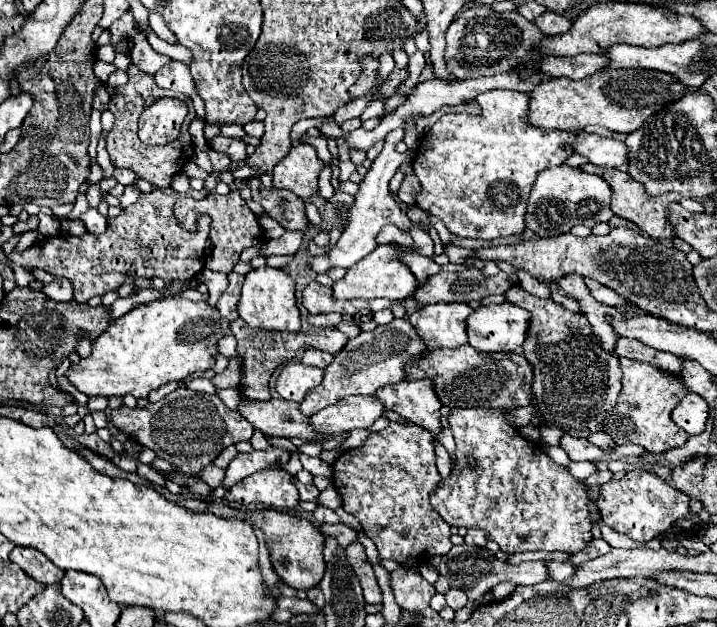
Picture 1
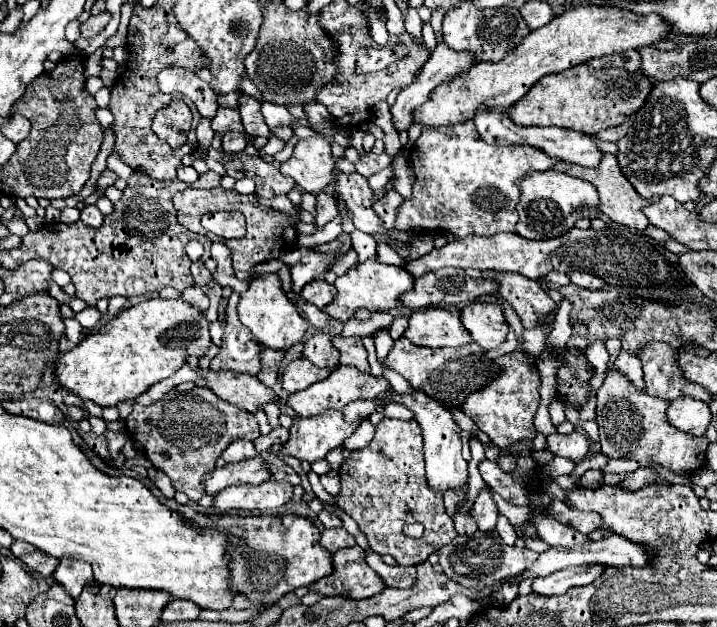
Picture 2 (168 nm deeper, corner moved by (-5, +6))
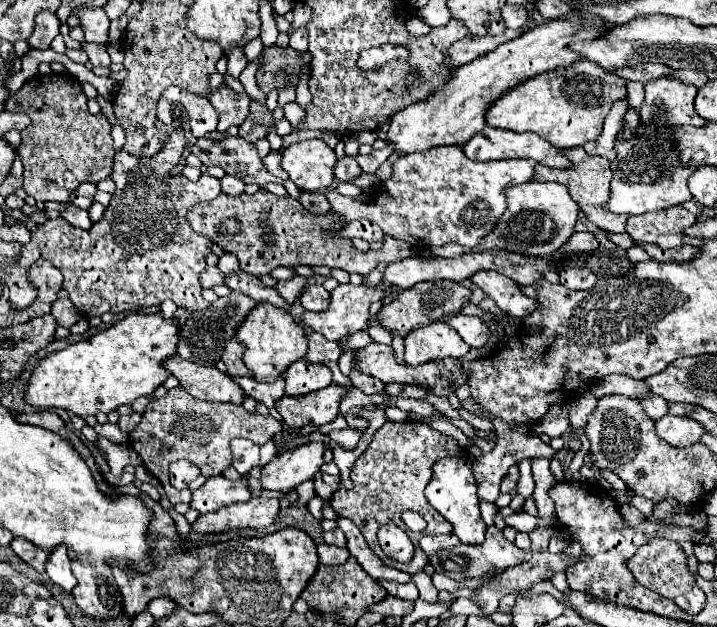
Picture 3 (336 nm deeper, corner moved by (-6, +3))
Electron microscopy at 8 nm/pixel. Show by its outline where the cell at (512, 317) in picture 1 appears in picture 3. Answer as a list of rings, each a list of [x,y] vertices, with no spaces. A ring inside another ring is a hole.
[[[452,315],[448,323],[458,331],[458,335],[470,345],[470,347],[484,347],[490,339],[488,323],[480,317],[468,317],[468,315]]]

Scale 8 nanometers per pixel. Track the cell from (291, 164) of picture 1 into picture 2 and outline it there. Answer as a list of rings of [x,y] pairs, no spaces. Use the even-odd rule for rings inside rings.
[[[321,136],[303,138],[297,142],[293,156],[281,164],[281,174],[291,176],[303,192],[319,194],[331,180],[335,160],[331,144]]]

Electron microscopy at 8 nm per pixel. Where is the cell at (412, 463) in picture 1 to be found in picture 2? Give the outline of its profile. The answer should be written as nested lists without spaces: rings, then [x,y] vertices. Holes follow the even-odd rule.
[[[381,420],[373,442],[363,450],[351,452],[351,458],[343,462],[339,476],[341,490],[335,496],[335,504],[357,522],[373,552],[381,556],[391,554],[401,566],[417,566],[457,536],[453,520],[443,506],[443,496],[427,488],[423,436],[415,420]],[[407,522],[421,522],[425,528],[423,536],[407,540],[403,534]]]

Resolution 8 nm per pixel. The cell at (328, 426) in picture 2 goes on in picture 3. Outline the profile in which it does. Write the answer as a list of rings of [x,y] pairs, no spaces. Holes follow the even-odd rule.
[[[310,441],[294,449],[278,453],[270,463],[262,467],[262,487],[274,491],[290,491],[314,473],[324,463],[324,443]]]

